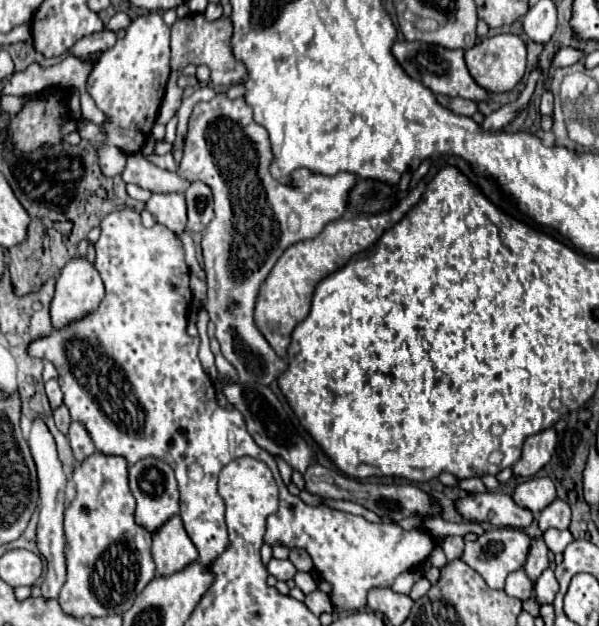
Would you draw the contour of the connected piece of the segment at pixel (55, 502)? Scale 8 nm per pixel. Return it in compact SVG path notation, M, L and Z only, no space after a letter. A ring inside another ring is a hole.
M43 419L33 421L31 439L29 439L31 455L37 465L39 475L39 493L41 493L41 509L39 509L39 527L37 527L37 545L39 551L47 557L47 577L41 583L41 595L45 599L57 599L59 591L65 583L65 557L63 557L63 487L65 487L65 473L63 465L57 457L57 447L53 435L49 433Z

